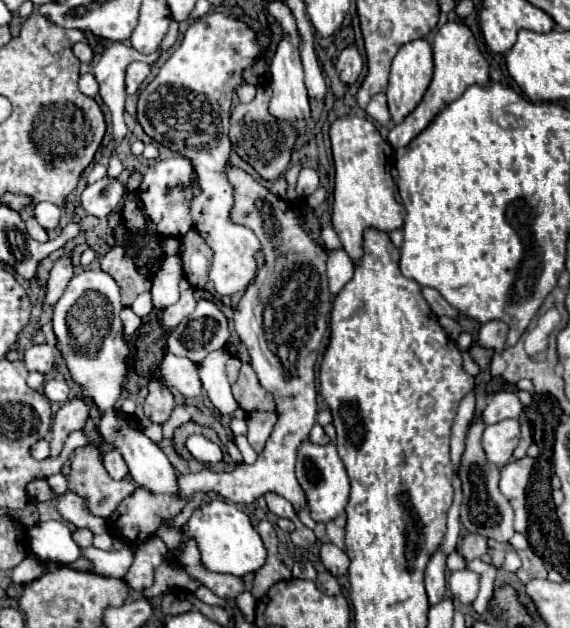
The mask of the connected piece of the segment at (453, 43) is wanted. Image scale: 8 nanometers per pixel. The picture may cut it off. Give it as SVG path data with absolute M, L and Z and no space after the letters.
M447 21L435 33L435 37L433 37L433 59L435 59L435 75L431 79L431 85L429 85L425 97L415 107L415 111L411 111L405 117L403 123L393 125L389 135L387 135L393 149L403 147L411 139L415 139L427 127L427 121L431 121L431 117L435 117L435 113L439 113L439 109L443 109L443 105L447 105L447 101L455 101L455 97L461 97L463 91L471 85L485 85L489 81L489 63L481 55L479 47L475 43L475 37L465 23Z

